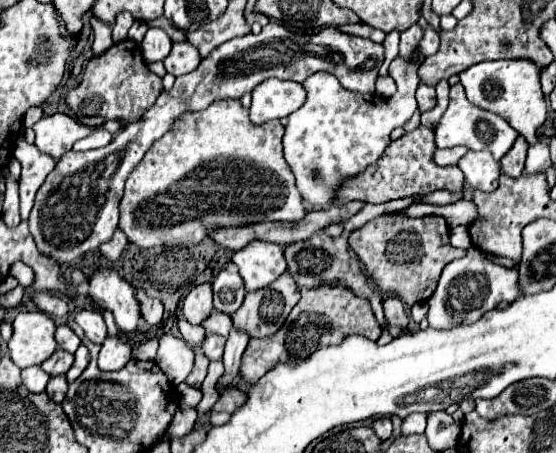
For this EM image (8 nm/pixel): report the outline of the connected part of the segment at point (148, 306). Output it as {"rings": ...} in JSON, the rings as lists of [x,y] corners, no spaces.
{"rings":[[[142,288],[138,290],[138,300],[142,302],[142,316],[146,318],[148,324],[156,326],[162,322],[162,314],[164,314],[164,304],[156,298],[150,298]]]}

